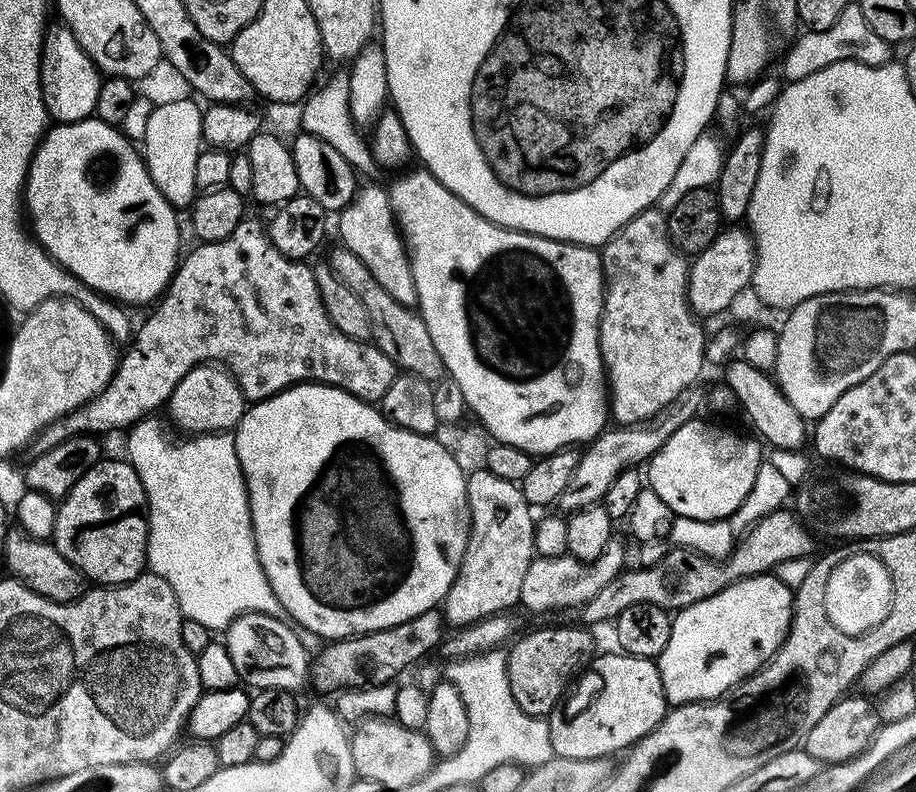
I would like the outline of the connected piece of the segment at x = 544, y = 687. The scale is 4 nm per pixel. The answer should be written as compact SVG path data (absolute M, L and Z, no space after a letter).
M587 627L580 628L536 628L525 636L517 635L507 649L510 691L514 701L528 716L547 717L561 703L560 695L568 679L587 665L597 651L596 644Z

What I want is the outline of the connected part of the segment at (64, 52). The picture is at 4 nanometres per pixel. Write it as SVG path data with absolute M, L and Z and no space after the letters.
M55 22L47 27L40 58L40 85L43 86L43 102L49 117L59 124L73 124L76 121L89 119L96 109L98 90L101 89L102 74L92 59L81 48L73 32L63 24Z

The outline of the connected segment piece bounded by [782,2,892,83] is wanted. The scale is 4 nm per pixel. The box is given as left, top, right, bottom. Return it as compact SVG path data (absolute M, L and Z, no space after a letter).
M850 2L839 15L838 21L834 26L824 31L813 32L811 30L801 33L789 48L785 51L782 61L784 64L785 81L792 83L801 81L804 77L809 77L819 69L824 69L828 65L834 65L839 61L854 60L864 65L882 65L891 61L891 45L883 42L882 38L875 34L867 25L866 20L862 17L859 3Z

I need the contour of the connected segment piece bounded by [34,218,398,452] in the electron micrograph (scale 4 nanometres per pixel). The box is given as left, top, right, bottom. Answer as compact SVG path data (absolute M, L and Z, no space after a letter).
M245 218L234 234L218 242L200 242L195 246L197 248L189 256L187 253L177 263L172 281L165 288L164 295L155 301L151 309L153 312L141 324L139 321L127 345L129 348L125 352L123 349L112 381L81 408L74 409L45 428L34 441L36 452L58 446L58 442L67 436L99 437L100 432L131 428L139 420L156 414L159 408L161 411L174 394L174 386L178 386L178 382L182 382L194 366L209 362L227 368L236 377L248 402L265 400L291 388L293 384L305 382L330 384L371 404L380 400L398 375L396 365L375 345L350 338L331 324L323 308L313 269L307 263L283 256L270 242L263 223Z

